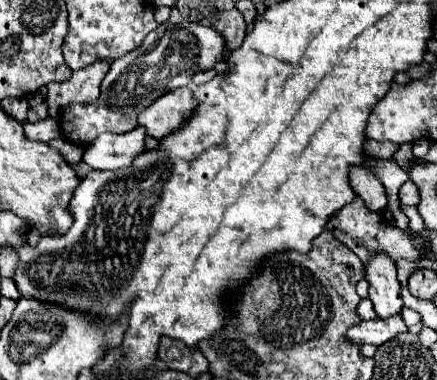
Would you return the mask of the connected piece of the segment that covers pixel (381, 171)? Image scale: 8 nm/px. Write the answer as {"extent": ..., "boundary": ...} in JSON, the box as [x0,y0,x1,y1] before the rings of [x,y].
{"extent":[365,159,409,231],"boundary":[[[365,159],[365,167],[372,171],[384,184],[388,197],[388,209],[395,220],[395,225],[405,231],[409,228],[409,219],[398,209],[398,191],[401,185],[408,180],[408,175],[394,159]]]}

